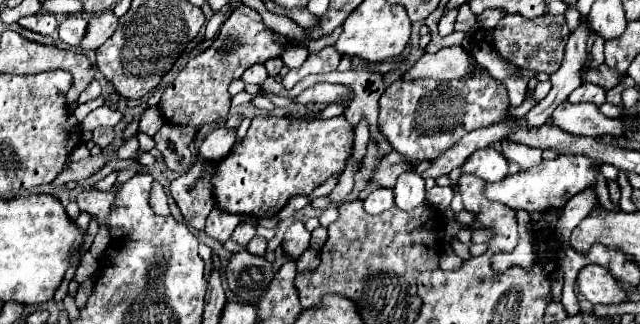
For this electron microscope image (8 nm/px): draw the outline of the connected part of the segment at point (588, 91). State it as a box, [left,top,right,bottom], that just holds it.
[569,82,605,106]

